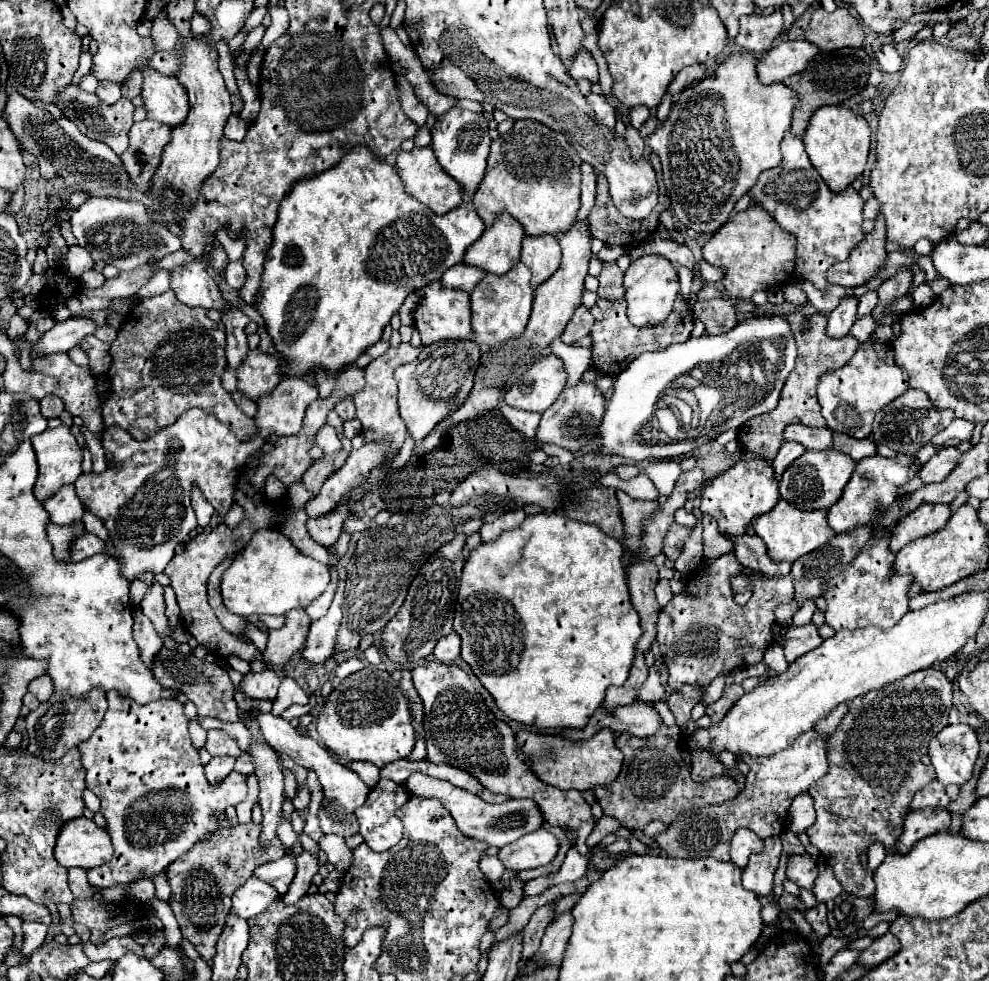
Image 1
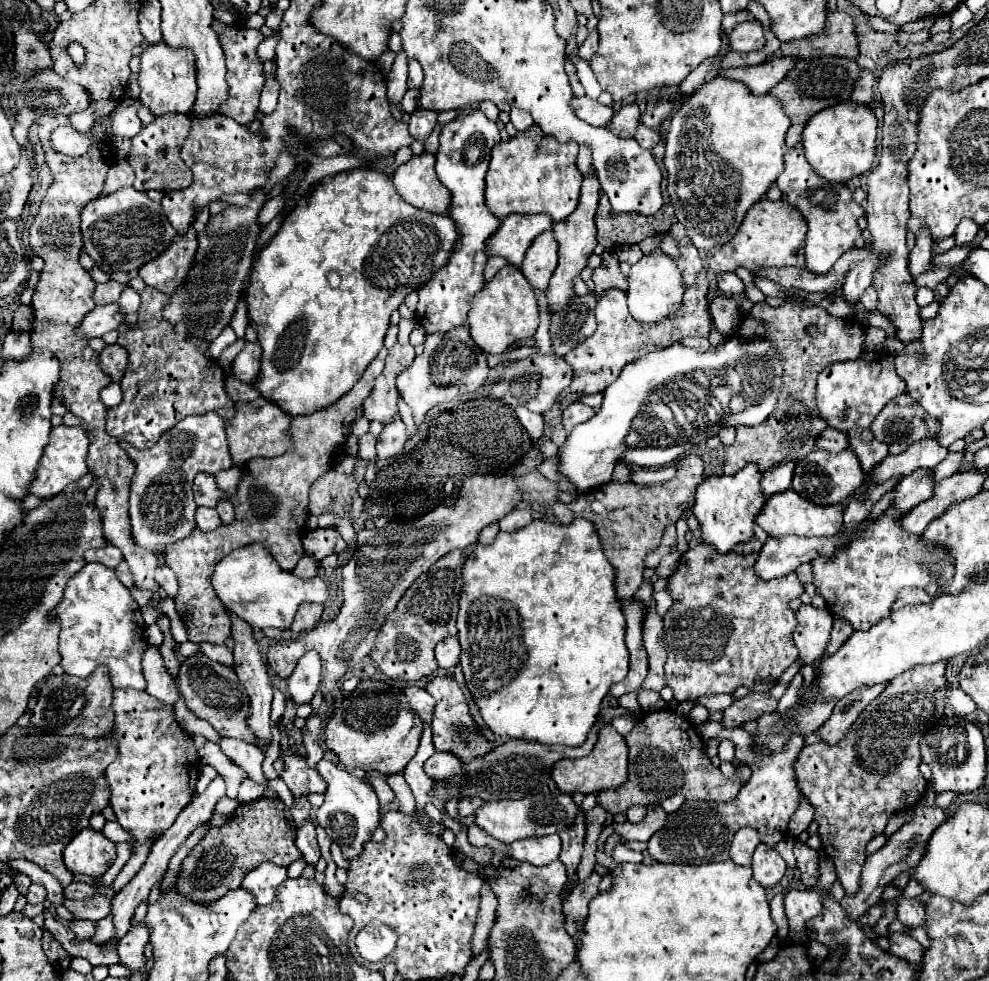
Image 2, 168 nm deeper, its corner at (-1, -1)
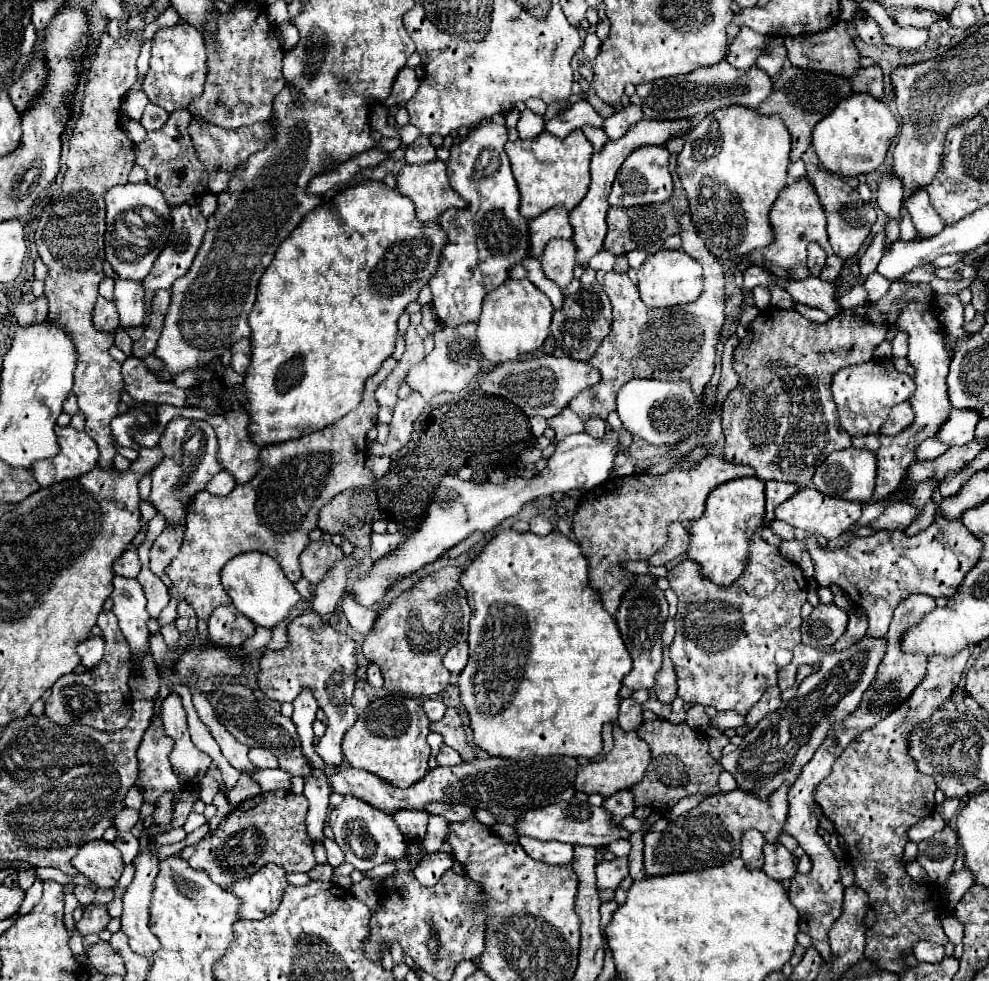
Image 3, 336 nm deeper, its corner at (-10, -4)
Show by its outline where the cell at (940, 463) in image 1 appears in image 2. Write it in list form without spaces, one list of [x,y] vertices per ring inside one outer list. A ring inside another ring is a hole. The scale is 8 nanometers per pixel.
[[[916,469],[910,477],[904,477],[896,485],[892,507],[904,515],[910,509],[914,509],[918,503],[926,501],[932,495],[932,489],[934,489],[934,483],[932,483],[930,471],[928,469]]]

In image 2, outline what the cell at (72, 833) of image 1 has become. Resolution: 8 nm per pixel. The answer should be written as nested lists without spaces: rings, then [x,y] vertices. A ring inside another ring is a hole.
[[[82,829],[74,841],[64,849],[64,863],[72,873],[86,873],[90,877],[102,877],[116,859],[116,849],[110,839],[100,831]]]

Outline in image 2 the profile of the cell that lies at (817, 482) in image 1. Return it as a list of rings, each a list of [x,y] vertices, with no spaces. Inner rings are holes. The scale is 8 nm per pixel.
[[[816,449],[796,465],[792,487],[796,493],[800,493],[802,497],[806,497],[812,503],[834,505],[834,503],[846,503],[848,497],[862,485],[862,481],[864,481],[864,471],[852,449],[844,449],[838,455]]]

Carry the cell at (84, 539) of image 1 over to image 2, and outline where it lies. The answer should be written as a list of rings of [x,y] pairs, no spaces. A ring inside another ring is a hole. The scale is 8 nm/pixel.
[[[108,545],[104,549],[90,549],[90,551],[86,551],[86,561],[88,563],[96,561],[96,563],[102,563],[102,565],[106,565],[110,569],[116,569],[122,559],[124,559],[122,551],[118,547],[114,547],[114,545]]]

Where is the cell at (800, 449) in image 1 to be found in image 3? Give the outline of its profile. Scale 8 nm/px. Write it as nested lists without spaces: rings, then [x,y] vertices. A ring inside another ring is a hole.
[[[769,480],[767,488],[765,488],[765,496],[767,496],[767,514],[765,514],[765,518],[773,520],[773,510],[781,502],[785,502],[787,498],[791,498],[797,490],[799,490],[799,484],[783,484],[783,482]]]

